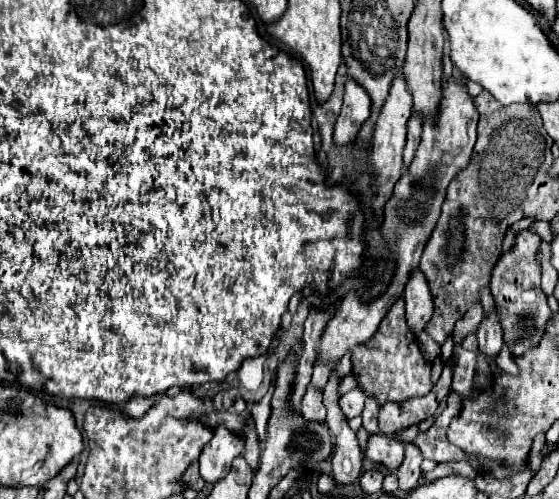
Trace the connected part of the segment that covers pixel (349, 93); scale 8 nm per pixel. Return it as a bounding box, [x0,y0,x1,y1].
[334,79,372,145]

